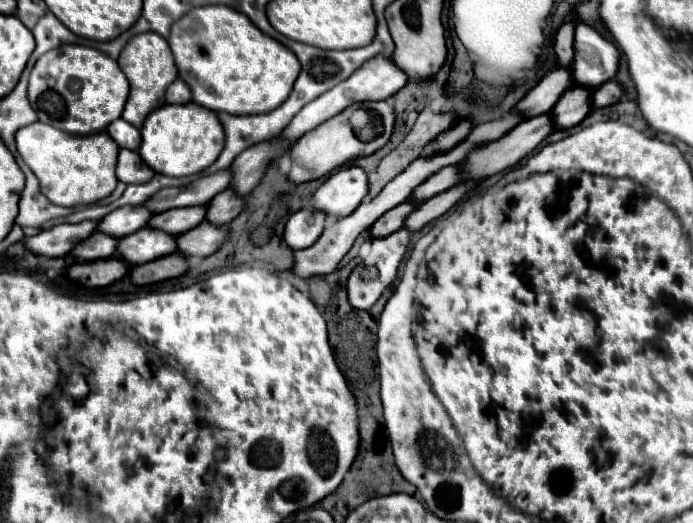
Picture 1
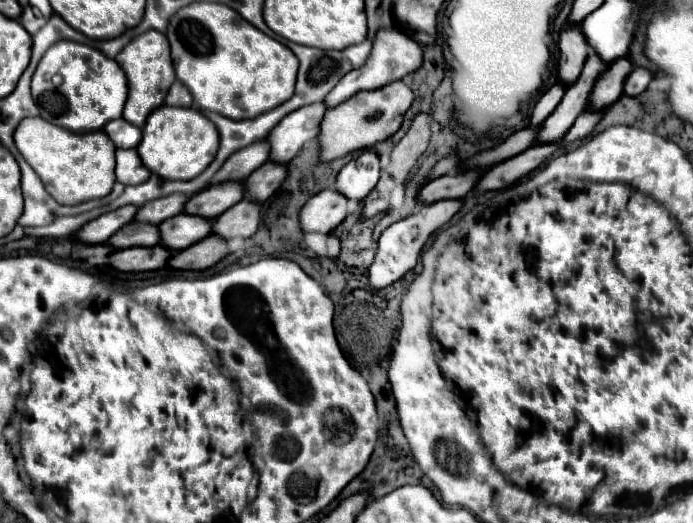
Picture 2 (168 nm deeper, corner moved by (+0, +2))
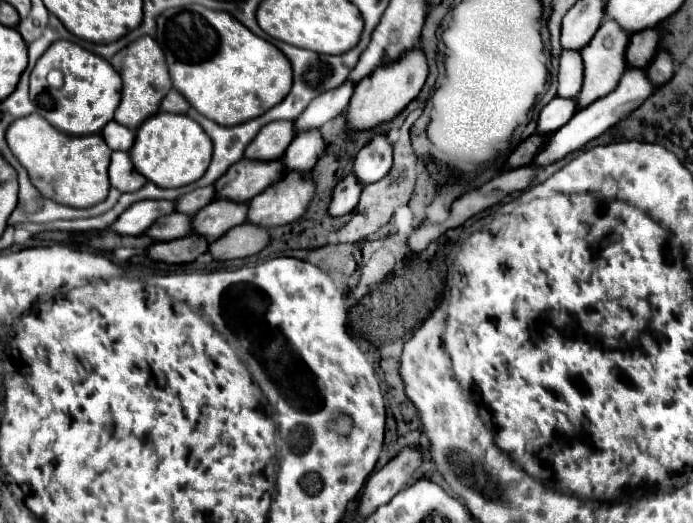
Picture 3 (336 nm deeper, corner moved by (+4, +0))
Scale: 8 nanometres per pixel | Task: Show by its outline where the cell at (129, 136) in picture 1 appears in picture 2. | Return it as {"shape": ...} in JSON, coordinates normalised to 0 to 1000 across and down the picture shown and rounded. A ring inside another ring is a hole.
{"shape":[[[177,226],[160,229],[149,249],[154,252],[154,260],[163,268],[163,275],[169,283],[198,283],[198,275],[203,268],[203,245],[186,237]]]}

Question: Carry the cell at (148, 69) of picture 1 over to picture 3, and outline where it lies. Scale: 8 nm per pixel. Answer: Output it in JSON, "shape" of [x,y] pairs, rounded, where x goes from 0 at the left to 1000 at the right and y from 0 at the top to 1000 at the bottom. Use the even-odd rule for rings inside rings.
{"shape":[[[206,69],[206,73],[195,76],[192,84],[186,84],[183,92],[172,96],[157,119],[160,119],[160,126],[166,126],[166,134],[177,149],[177,176],[175,176],[177,184],[175,184],[172,207],[166,210],[166,233],[172,233],[189,249],[198,249],[198,241],[209,226],[229,214],[229,199],[232,199],[235,184],[247,172],[247,149],[244,149],[244,134],[241,134],[238,103],[218,69]]]}

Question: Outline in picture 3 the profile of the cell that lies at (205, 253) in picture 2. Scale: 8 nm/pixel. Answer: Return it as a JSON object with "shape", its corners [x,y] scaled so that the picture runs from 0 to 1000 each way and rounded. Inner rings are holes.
{"shape":[[[345,428],[322,447],[322,455],[302,467],[299,482],[310,497],[336,497],[371,486],[382,474],[388,444],[380,436],[368,436],[362,428]]]}

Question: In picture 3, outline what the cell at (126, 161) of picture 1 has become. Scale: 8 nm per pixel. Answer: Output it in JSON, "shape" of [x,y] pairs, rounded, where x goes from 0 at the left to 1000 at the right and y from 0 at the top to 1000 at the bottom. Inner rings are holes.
{"shape":[[[163,294],[160,298],[157,344],[160,344],[160,356],[169,359],[172,367],[195,367],[212,348],[212,340],[206,340],[195,325],[186,294]]]}

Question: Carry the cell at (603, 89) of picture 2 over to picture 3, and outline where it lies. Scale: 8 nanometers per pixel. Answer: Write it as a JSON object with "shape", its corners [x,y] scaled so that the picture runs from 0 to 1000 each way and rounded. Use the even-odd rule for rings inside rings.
{"shape":[[[928,57],[922,65],[913,65],[908,76],[908,88],[902,96],[902,122],[905,130],[934,130],[939,111],[948,99],[951,80],[951,57]]]}

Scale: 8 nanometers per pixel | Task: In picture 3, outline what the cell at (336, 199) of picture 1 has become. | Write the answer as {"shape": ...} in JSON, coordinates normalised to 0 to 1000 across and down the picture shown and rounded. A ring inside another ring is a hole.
{"shape":[[[541,260],[527,283],[518,287],[509,310],[509,333],[518,352],[530,356],[547,348],[564,321],[564,279],[556,260]]]}

